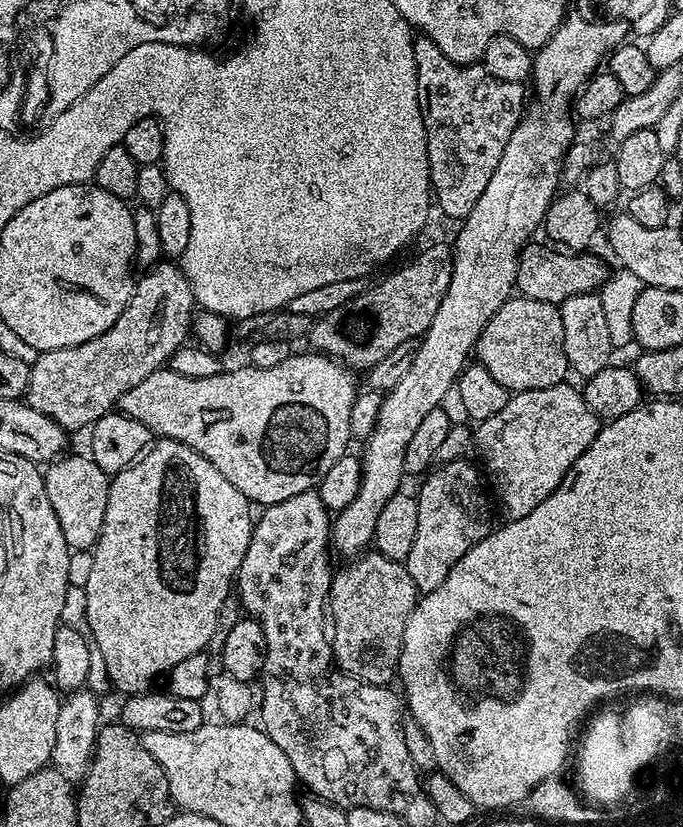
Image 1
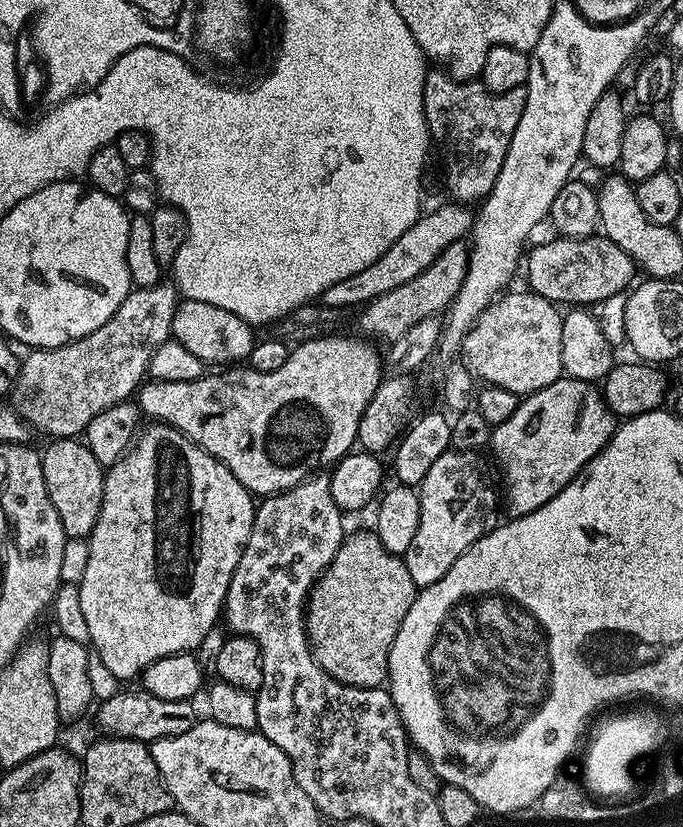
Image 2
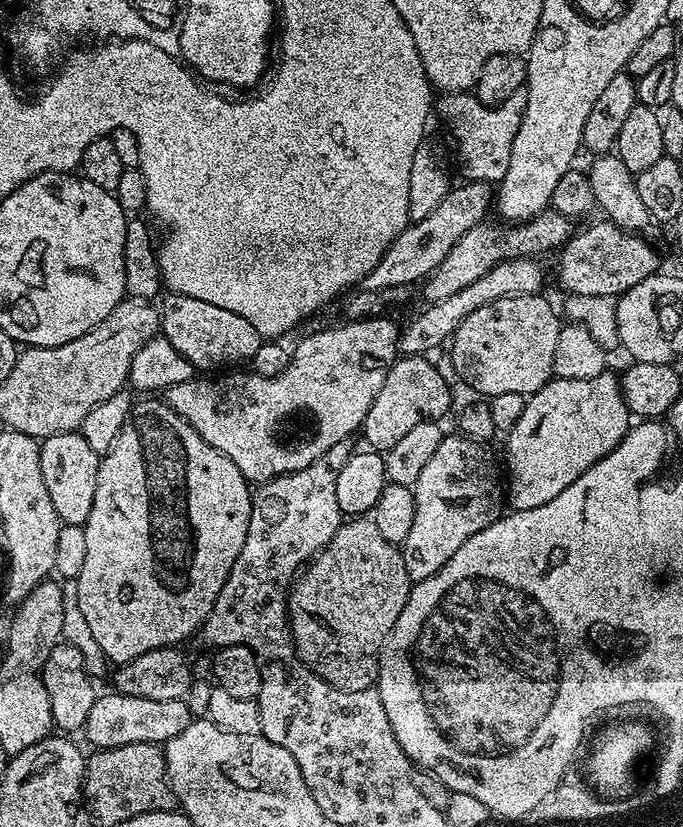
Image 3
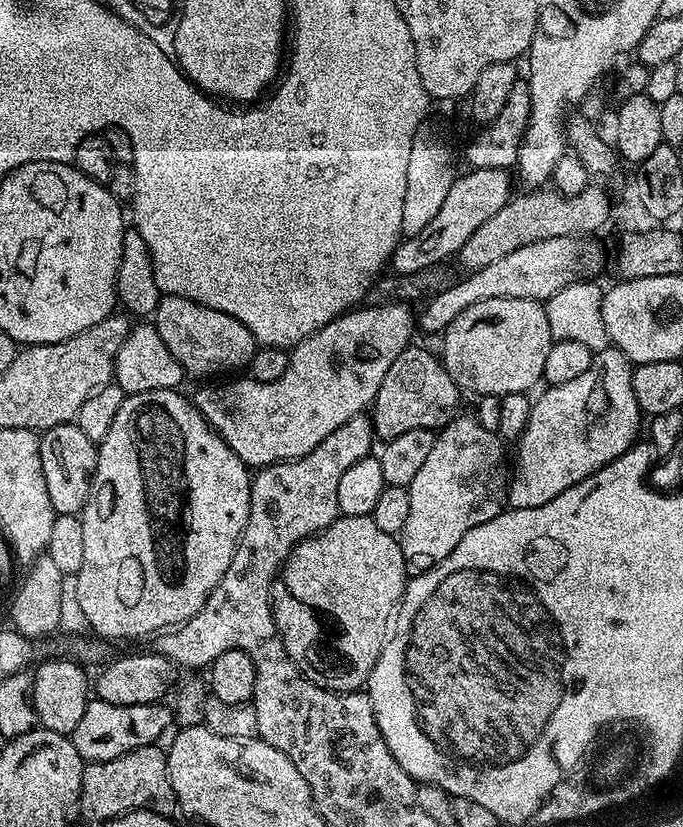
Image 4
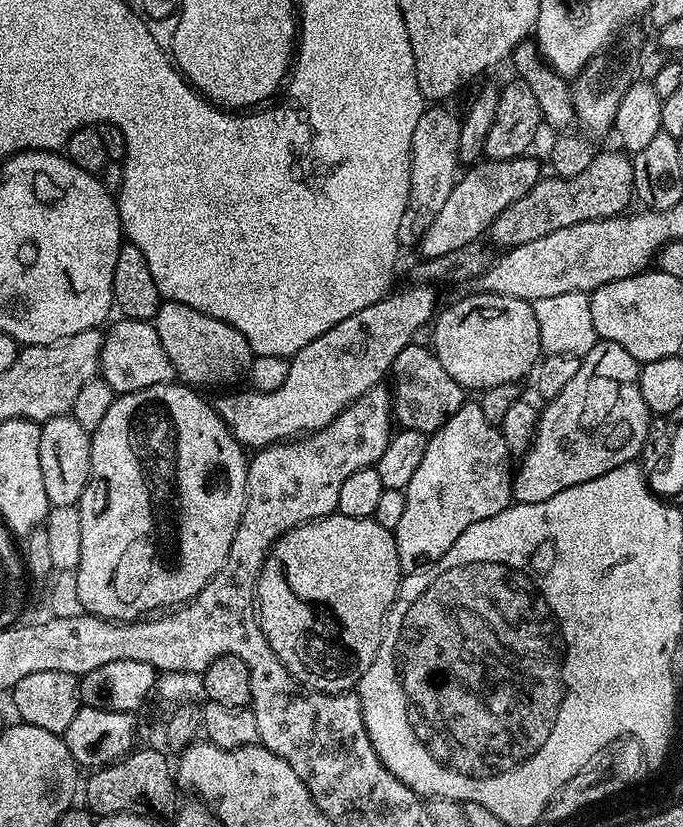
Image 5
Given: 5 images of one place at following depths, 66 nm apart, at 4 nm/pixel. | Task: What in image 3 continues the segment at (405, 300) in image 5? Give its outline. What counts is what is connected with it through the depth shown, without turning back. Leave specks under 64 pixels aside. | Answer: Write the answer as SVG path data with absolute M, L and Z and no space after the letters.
M387 315L376 316L370 317L368 320L337 323L335 327L326 330L308 332L297 342L296 348L294 344L291 349L292 357L286 370L282 370L282 374L278 374L274 378L267 380L248 370L233 371L231 373L233 376L224 376L221 380L193 378L186 382L178 382L178 386L167 388L166 402L178 414L182 414L182 418L186 418L186 422L190 422L190 426L194 426L194 430L198 430L198 434L202 434L202 438L210 447L214 450L222 450L222 454L226 454L226 458L230 458L230 462L234 462L234 466L238 466L238 470L242 470L242 474L249 482L273 480L279 476L297 472L318 462L318 458L322 458L326 454L326 450L330 450L330 446L336 446L338 442L348 440L351 437L351 432L359 433L361 431L366 418L366 410L370 410L370 406L374 406L374 398L378 398L378 390L382 390L382 382L386 382L386 374L390 370L390 366L398 359L397 344L401 329L398 324L396 326L394 321L388 319L390 318Z

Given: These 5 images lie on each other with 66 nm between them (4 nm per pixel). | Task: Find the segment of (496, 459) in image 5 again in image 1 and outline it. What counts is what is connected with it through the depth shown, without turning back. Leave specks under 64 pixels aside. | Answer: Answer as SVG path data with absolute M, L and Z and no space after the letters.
M455 460L440 464L423 477L424 485L418 491L418 535L406 561L417 593L438 590L458 561L493 531L492 512L488 509L489 493L486 488L484 493L478 468L477 472L472 462Z

